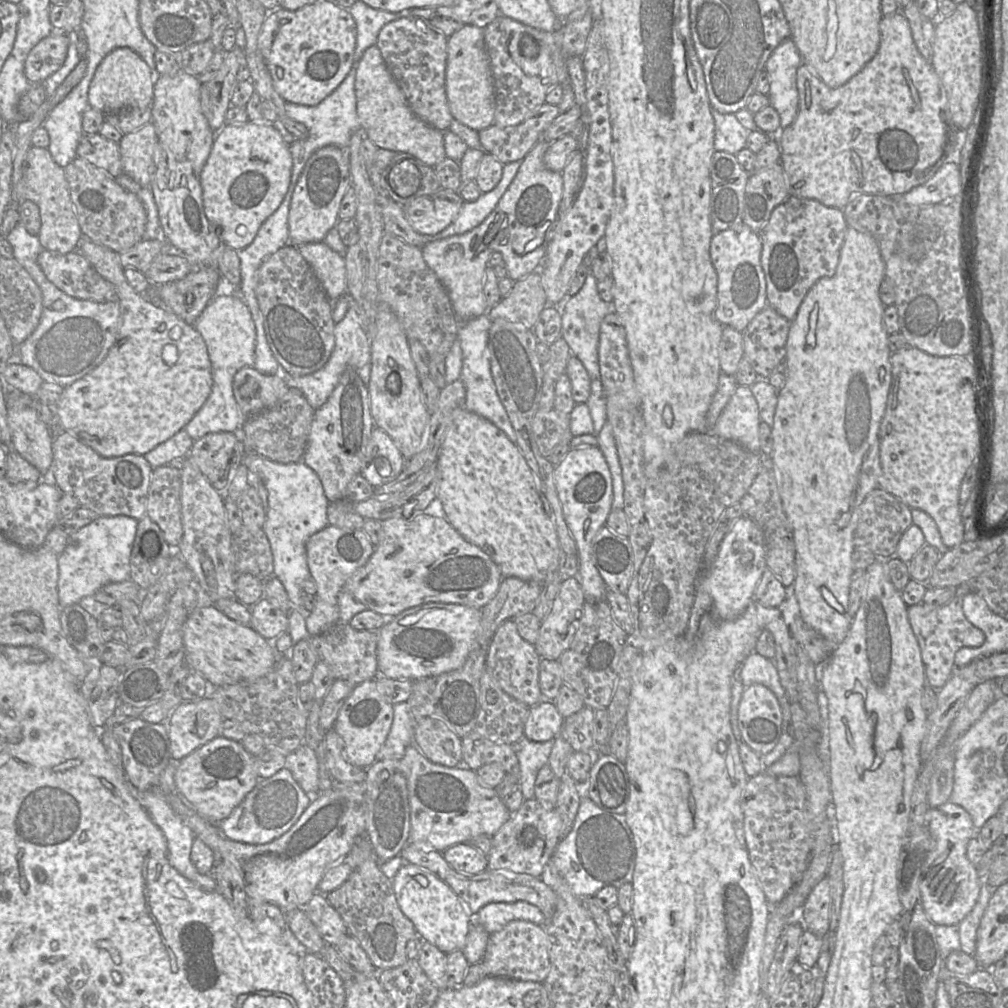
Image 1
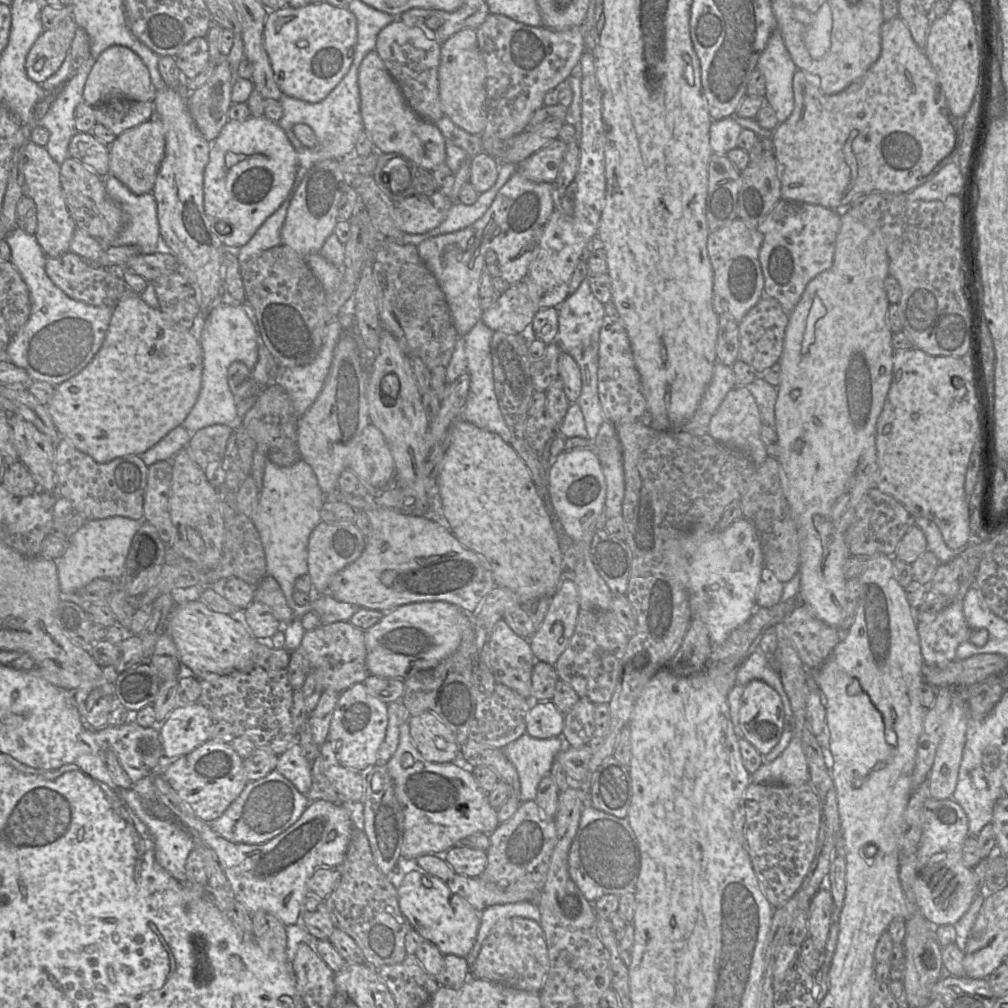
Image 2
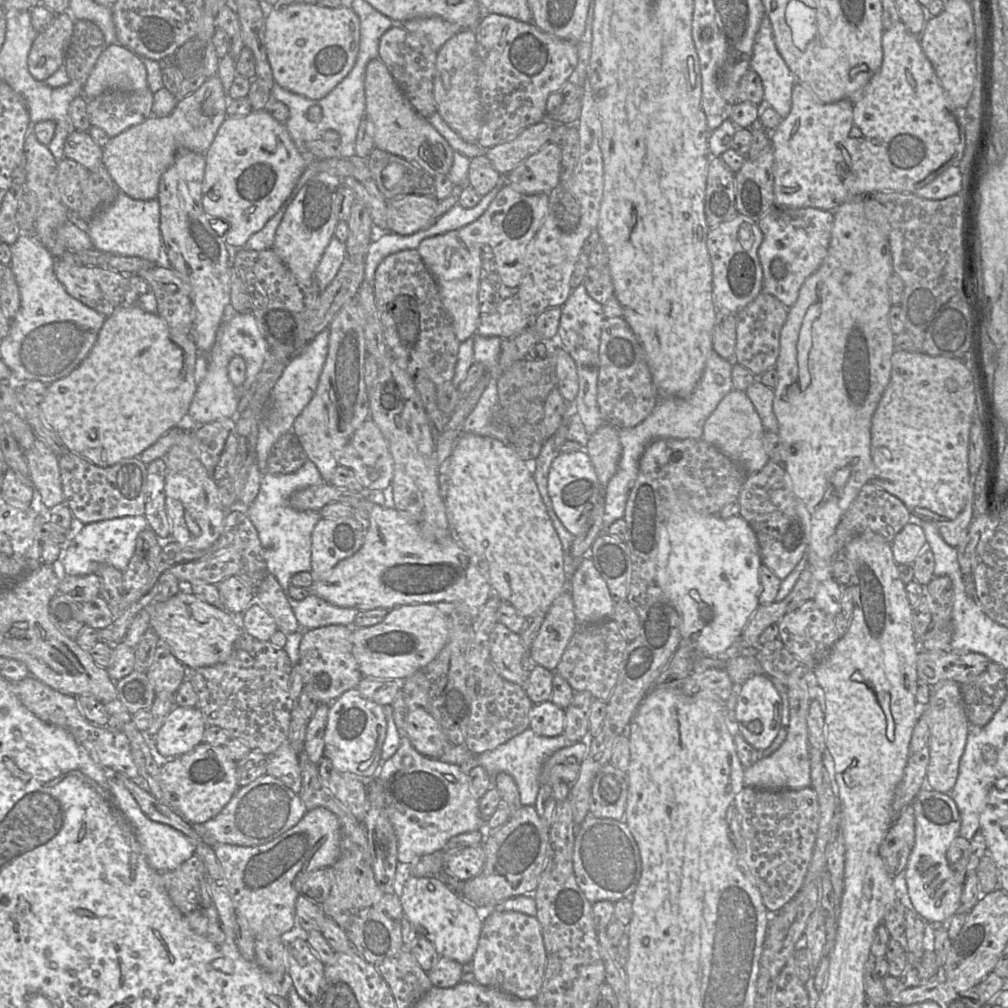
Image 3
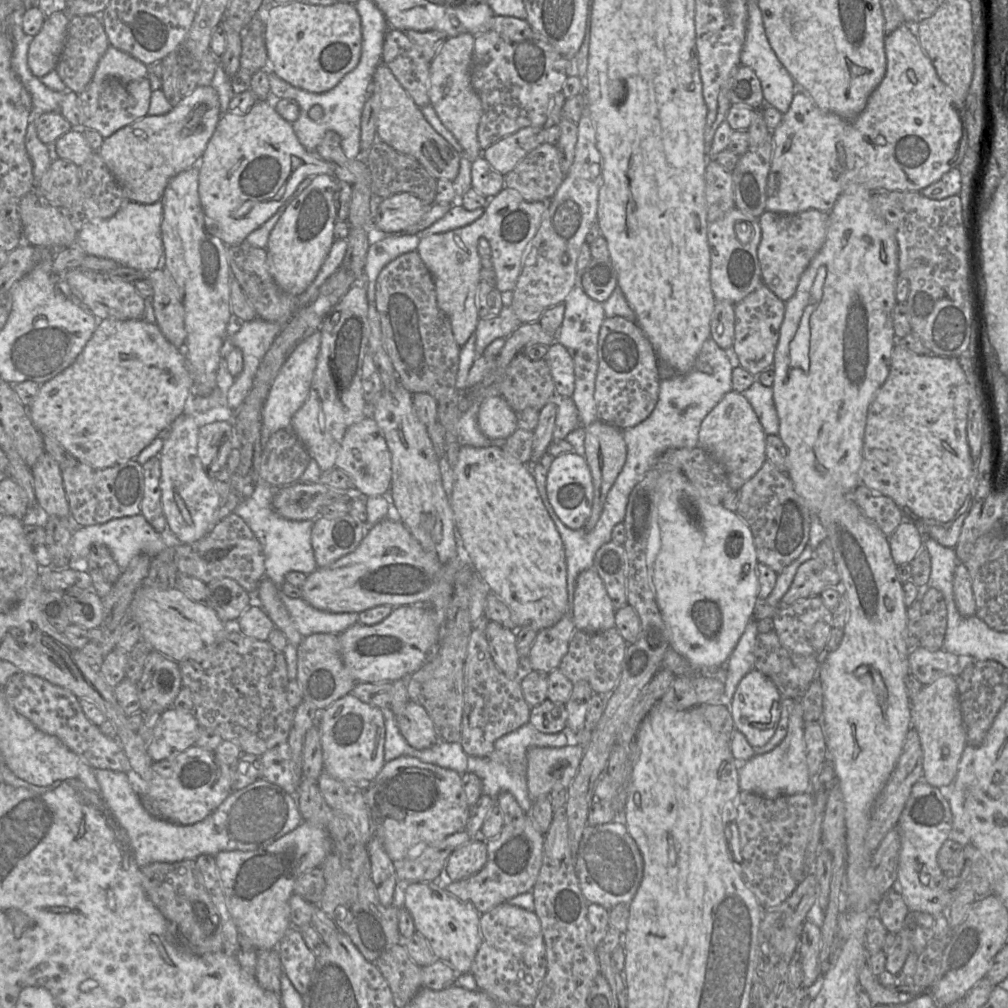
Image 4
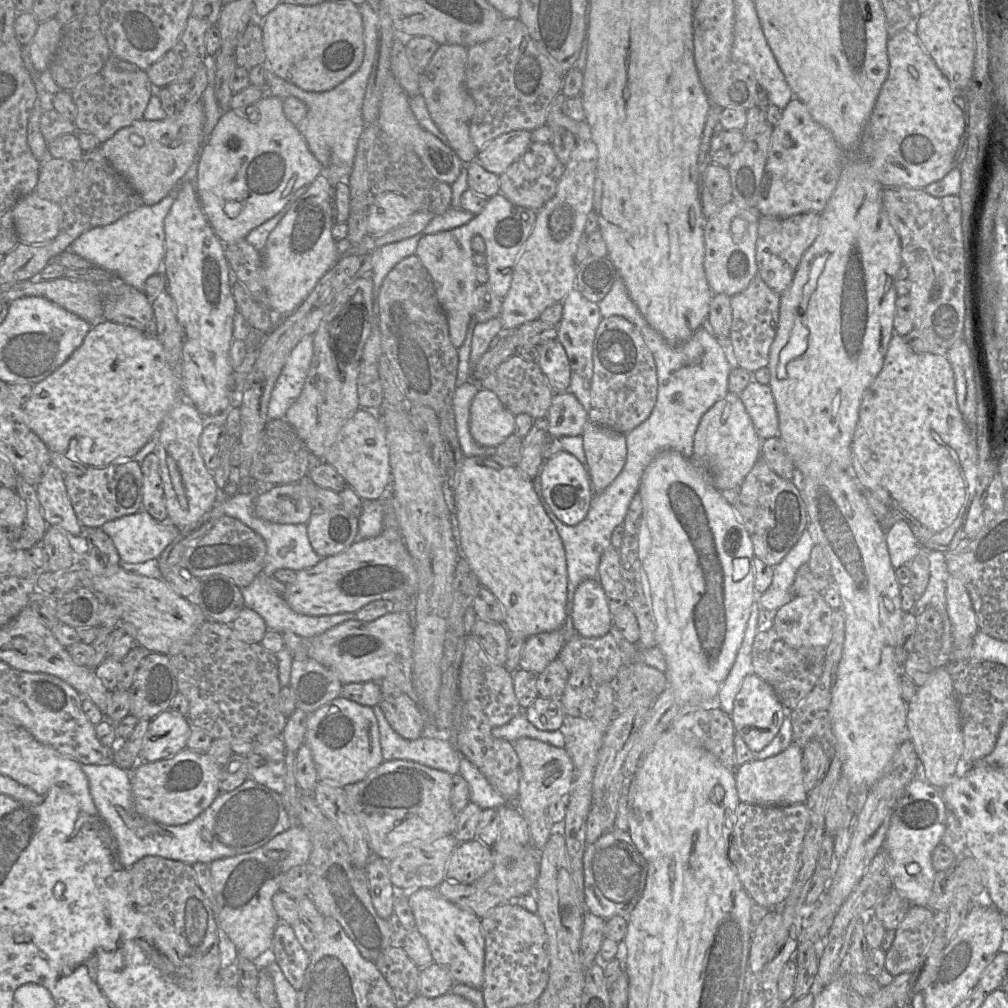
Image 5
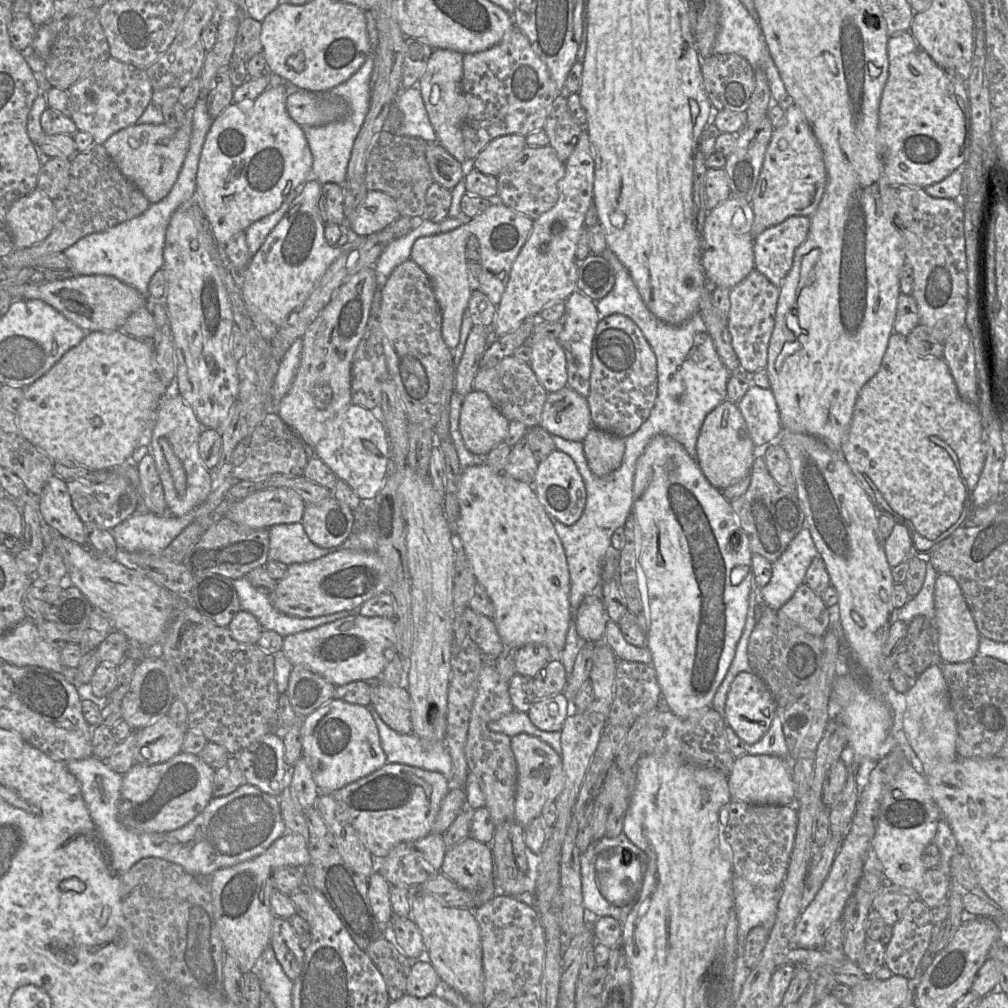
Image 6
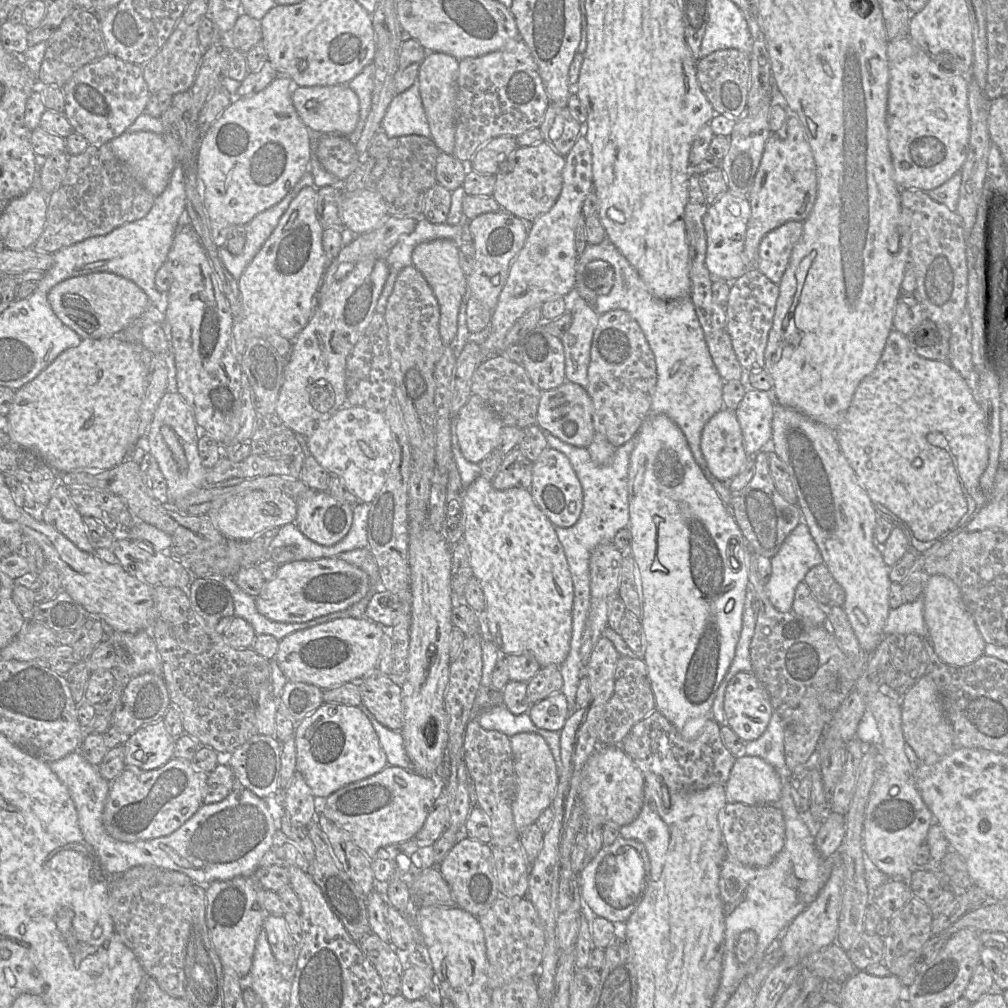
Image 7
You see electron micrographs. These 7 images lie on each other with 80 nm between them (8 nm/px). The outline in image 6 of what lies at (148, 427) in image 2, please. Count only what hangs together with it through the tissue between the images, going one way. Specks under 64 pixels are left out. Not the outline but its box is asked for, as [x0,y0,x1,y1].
[16,329,166,469]

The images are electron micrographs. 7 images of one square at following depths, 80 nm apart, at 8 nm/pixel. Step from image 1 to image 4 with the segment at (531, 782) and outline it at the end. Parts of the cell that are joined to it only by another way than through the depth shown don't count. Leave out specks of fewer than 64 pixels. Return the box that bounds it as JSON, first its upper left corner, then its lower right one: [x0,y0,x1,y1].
[467,723,568,812]

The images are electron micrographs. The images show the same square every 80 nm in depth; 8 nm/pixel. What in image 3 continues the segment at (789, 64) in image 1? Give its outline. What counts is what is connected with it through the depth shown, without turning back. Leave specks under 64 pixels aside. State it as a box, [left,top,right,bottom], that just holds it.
[750,14,796,119]

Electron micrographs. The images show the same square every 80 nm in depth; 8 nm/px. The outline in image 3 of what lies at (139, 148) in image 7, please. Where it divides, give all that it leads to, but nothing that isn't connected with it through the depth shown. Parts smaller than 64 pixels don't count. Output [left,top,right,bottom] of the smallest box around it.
[103,75,228,200]

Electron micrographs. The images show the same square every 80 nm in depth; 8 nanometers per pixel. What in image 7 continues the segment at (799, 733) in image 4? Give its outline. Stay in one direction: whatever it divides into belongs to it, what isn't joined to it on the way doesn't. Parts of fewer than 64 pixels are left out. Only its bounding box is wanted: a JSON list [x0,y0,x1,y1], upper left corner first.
[725,755,781,804]

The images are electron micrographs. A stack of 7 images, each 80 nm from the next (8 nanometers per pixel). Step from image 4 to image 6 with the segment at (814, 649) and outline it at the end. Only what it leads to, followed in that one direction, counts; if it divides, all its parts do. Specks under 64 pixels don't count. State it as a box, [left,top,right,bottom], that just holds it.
[777,583,832,636]

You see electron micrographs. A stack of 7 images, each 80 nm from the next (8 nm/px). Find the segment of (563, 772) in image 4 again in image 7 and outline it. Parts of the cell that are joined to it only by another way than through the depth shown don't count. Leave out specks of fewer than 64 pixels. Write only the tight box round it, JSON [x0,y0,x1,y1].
[510,732,559,834]

